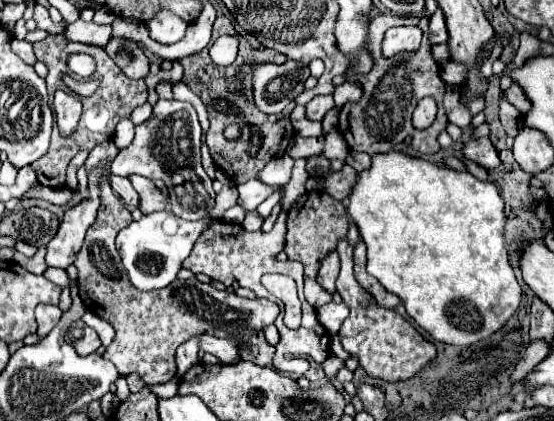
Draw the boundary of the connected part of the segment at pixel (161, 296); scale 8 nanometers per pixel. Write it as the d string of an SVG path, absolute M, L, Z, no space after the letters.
M105 141L97 145L87 161L85 171L91 171L93 167L105 165L105 173L101 177L101 205L97 211L95 223L89 227L85 235L85 243L79 251L79 257L75 261L75 267L79 271L79 297L83 299L85 307L95 313L97 317L109 321L117 335L113 343L103 353L105 359L113 361L115 367L129 375L139 373L141 379L147 385L167 383L175 377L177 365L175 365L175 351L185 339L201 333L211 333L215 329L223 329L229 335L237 335L239 329L263 329L275 321L279 315L277 305L269 303L267 299L243 299L237 297L233 291L219 291L213 285L205 285L201 281L193 279L175 279L169 287L157 289L157 291L137 291L121 265L121 257L115 249L115 237L119 229L127 227L133 219L127 207L121 203L121 199L113 193L109 185L109 165L113 163L117 155L117 147L113 141Z

